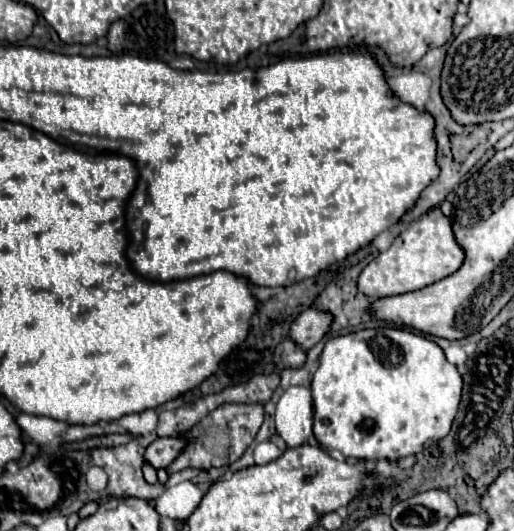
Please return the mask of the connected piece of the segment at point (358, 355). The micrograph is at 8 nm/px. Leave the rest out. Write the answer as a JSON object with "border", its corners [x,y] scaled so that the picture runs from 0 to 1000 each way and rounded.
{"border":[[[728,618],[673,633],[650,633],[623,667],[623,689],[607,708],[611,821],[623,840],[658,847],[673,863],[739,866],[813,855],[860,829],[879,802],[899,742],[899,708],[875,685],[864,659],[786,618]]]}

